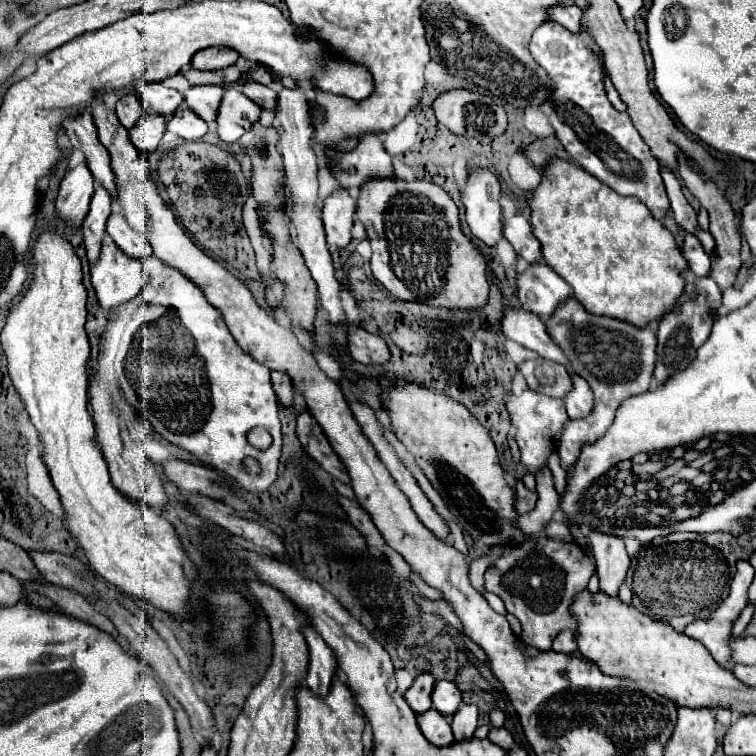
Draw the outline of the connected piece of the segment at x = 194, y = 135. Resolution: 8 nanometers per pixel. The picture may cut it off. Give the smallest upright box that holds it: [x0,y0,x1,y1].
[167,105,207,141]

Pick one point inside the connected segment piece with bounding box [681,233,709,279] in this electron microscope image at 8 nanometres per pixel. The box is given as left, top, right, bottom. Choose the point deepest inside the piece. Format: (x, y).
(693, 250)

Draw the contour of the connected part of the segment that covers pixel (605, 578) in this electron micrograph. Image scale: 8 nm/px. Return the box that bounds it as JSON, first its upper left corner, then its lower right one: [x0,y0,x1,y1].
[589,529,629,595]

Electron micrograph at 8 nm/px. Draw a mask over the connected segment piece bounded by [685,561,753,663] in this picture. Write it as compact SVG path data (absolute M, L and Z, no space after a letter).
M737 561L737 571L731 581L731 589L727 599L709 613L705 619L691 621L687 625L689 637L703 641L717 663L727 663L731 659L731 629L733 621L747 605L747 589L753 581L753 567L749 561Z

